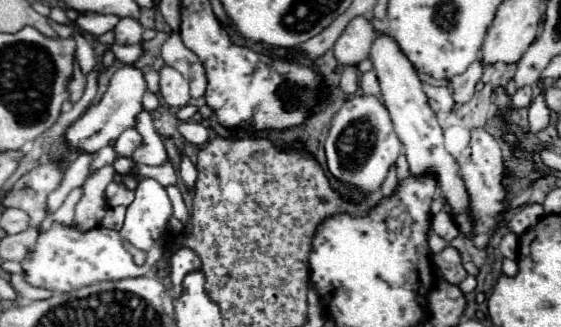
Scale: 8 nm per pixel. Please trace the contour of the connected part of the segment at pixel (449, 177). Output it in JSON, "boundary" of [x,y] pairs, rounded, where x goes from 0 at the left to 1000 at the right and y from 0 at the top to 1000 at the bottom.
{"boundary":[[[688,98],[670,110],[670,122],[667,122],[663,147],[660,147],[660,183],[667,196],[667,220],[670,220],[677,269],[681,269],[684,318],[688,318],[688,330],[695,343],[699,373],[702,373],[702,398],[706,398],[717,446],[720,446],[720,471],[727,483],[731,526],[738,538],[766,526],[766,532],[774,532],[781,544],[781,575],[784,575],[788,599],[795,606],[799,636],[806,642],[820,709],[838,716],[841,673],[831,654],[834,648],[834,593],[831,593],[824,544],[816,538],[813,489],[791,453],[788,391],[784,391],[784,379],[777,367],[777,349],[763,324],[763,306],[759,306],[759,287],[752,281],[752,251],[745,239],[742,208],[724,177],[724,165],[709,147],[706,122]]]}

